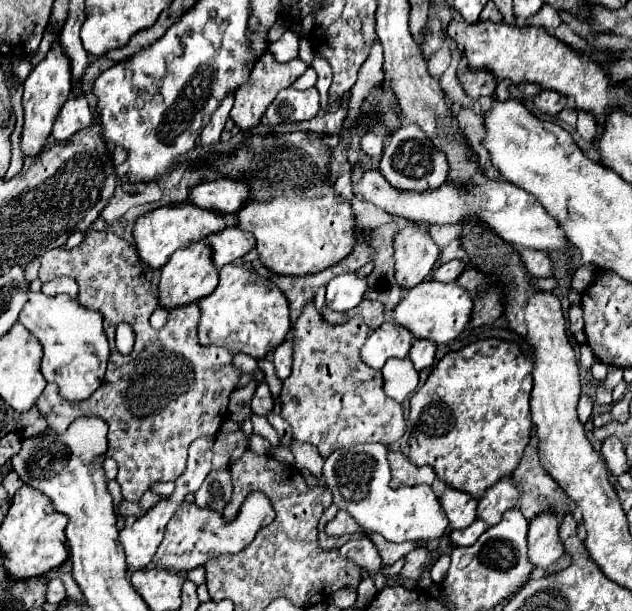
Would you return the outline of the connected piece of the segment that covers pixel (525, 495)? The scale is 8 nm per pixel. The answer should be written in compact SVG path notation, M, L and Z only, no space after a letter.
M525 448L521 464L511 478L517 486L521 486L519 510L527 520L533 520L537 512L551 510L557 512L557 516L565 516L575 510L573 500L569 500L563 488L541 468L537 448Z

